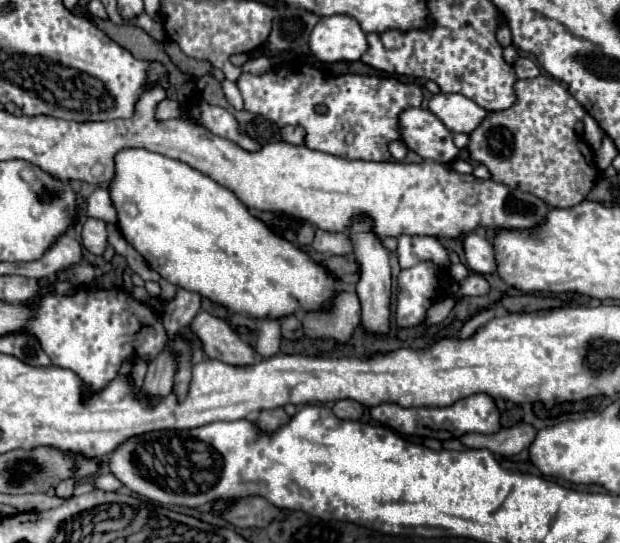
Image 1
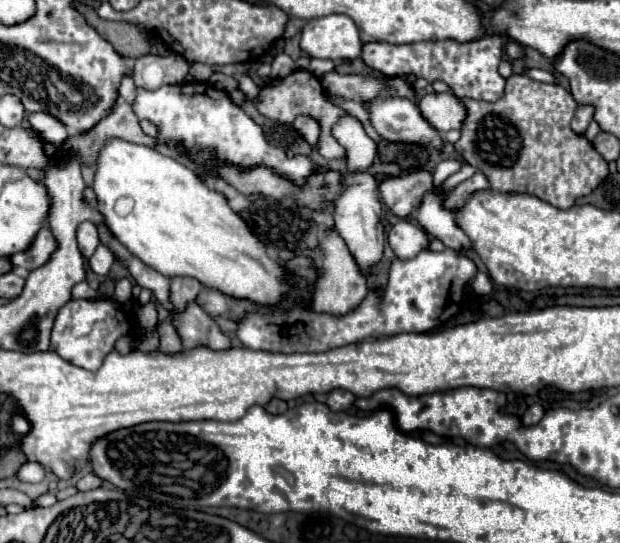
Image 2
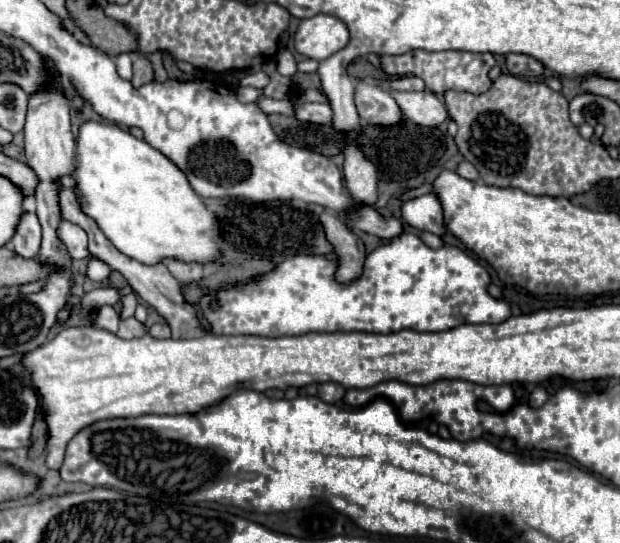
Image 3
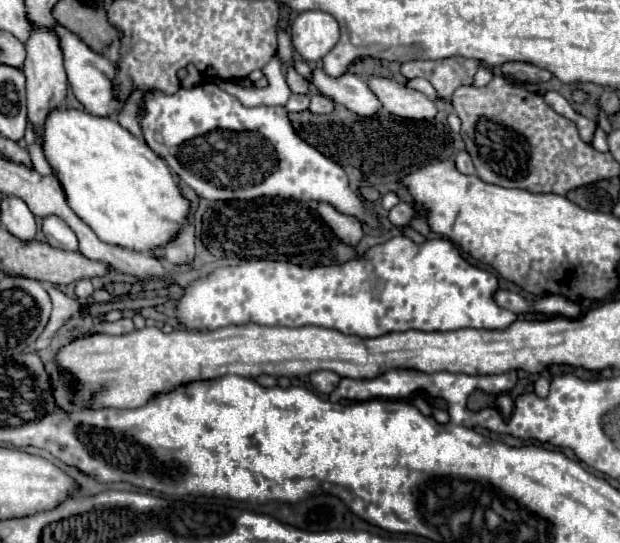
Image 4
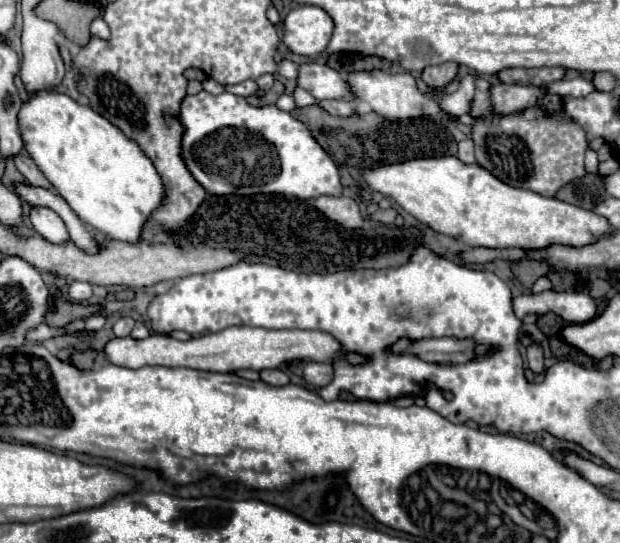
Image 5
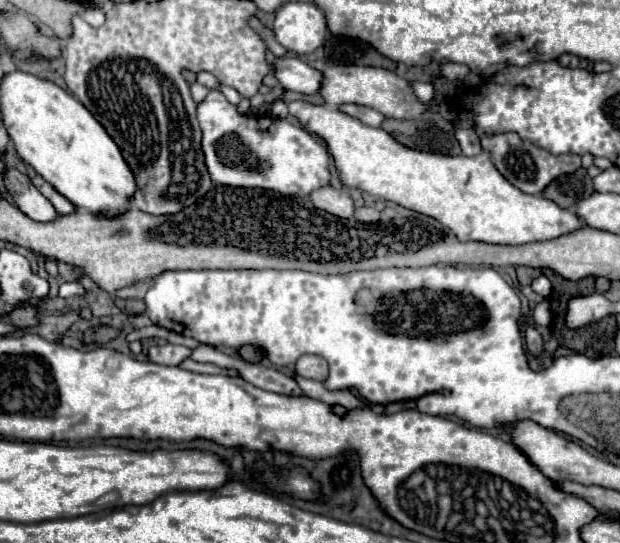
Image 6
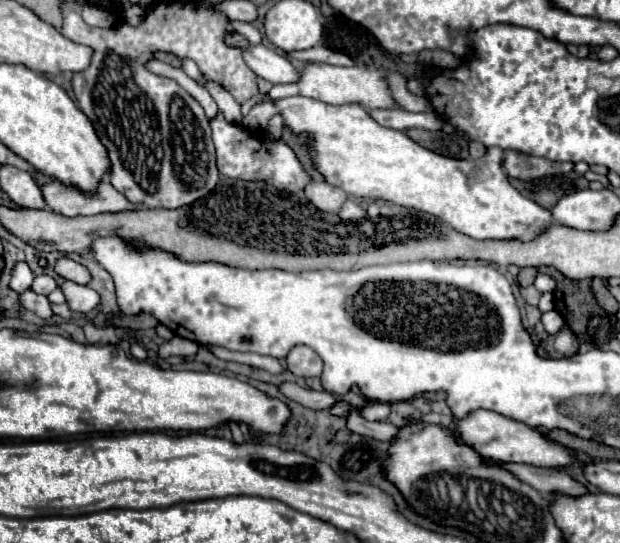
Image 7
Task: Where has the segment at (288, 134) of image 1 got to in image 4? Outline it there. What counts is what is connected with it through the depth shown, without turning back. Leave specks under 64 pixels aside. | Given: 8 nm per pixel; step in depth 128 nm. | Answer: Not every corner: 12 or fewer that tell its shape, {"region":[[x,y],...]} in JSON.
{"region":[[312,96],[308,110],[312,114],[328,114],[332,100]]}

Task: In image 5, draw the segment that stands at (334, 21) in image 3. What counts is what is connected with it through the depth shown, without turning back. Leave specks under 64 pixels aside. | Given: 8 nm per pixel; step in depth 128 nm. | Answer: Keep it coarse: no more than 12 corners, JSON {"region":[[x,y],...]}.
{"region":[[298,6],[284,18],[284,44],[316,58],[334,22],[318,6]]}

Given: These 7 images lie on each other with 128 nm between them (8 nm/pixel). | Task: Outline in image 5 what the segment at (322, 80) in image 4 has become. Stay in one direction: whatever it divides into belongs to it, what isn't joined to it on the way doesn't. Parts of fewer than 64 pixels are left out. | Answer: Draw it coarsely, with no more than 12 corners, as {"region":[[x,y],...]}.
{"region":[[300,64],[298,86],[316,100],[356,100],[326,64]]}

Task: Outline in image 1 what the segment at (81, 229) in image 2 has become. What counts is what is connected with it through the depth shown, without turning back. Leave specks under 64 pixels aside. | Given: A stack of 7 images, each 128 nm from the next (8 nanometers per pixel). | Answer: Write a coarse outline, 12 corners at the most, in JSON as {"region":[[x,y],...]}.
{"region":[[88,218],[82,246],[100,256],[108,246],[106,222]]}

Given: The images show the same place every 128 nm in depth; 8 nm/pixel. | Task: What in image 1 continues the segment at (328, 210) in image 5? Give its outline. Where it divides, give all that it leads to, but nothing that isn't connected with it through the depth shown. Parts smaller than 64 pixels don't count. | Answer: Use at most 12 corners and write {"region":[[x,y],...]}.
{"region":[[354,292],[300,318],[308,338],[346,344],[360,324]]}

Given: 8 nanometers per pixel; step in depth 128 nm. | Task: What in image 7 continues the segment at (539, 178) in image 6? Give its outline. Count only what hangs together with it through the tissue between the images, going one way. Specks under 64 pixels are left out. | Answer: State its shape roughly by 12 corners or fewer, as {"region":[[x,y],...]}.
{"region":[[506,150],[510,178],[530,182],[568,174],[572,162],[552,162]]}

